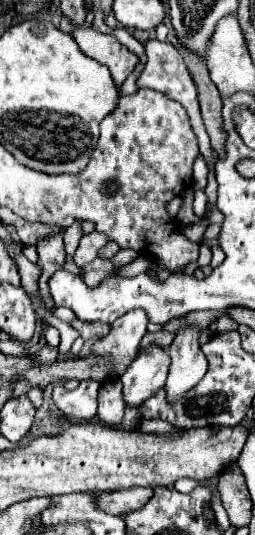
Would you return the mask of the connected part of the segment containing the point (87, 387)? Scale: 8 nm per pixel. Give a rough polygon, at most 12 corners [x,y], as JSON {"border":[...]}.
{"border":[[80,381],[74,391],[58,385],[52,399],[64,417],[90,421],[100,383]]}

